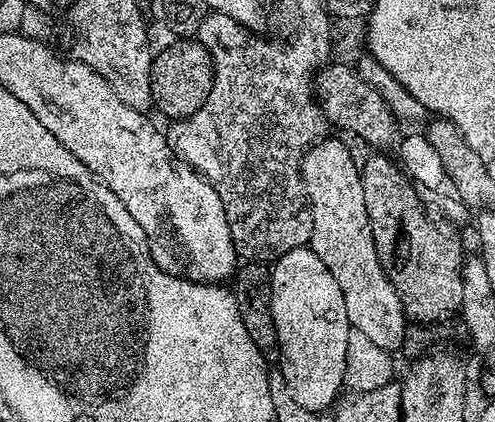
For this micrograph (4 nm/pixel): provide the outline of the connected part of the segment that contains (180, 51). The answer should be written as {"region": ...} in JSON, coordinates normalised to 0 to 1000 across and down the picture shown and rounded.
{"region":[[[366,90],[311,130],[307,152],[307,227],[315,263],[345,280],[380,282],[422,235],[434,164],[428,145],[414,142],[420,123],[404,97]]]}

